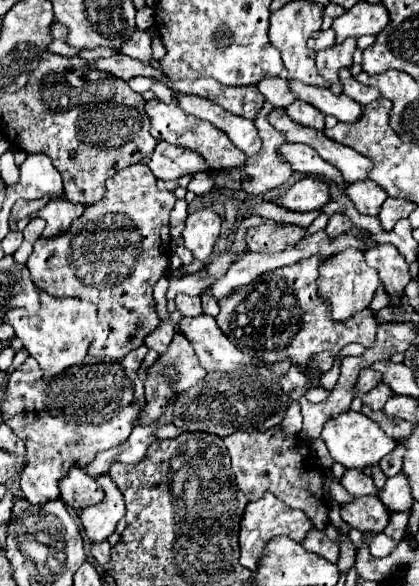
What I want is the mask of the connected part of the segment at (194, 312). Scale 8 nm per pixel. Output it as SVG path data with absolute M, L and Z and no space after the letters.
M177 296L175 306L183 316L199 316L199 314L203 314L201 298L197 298L197 296Z

